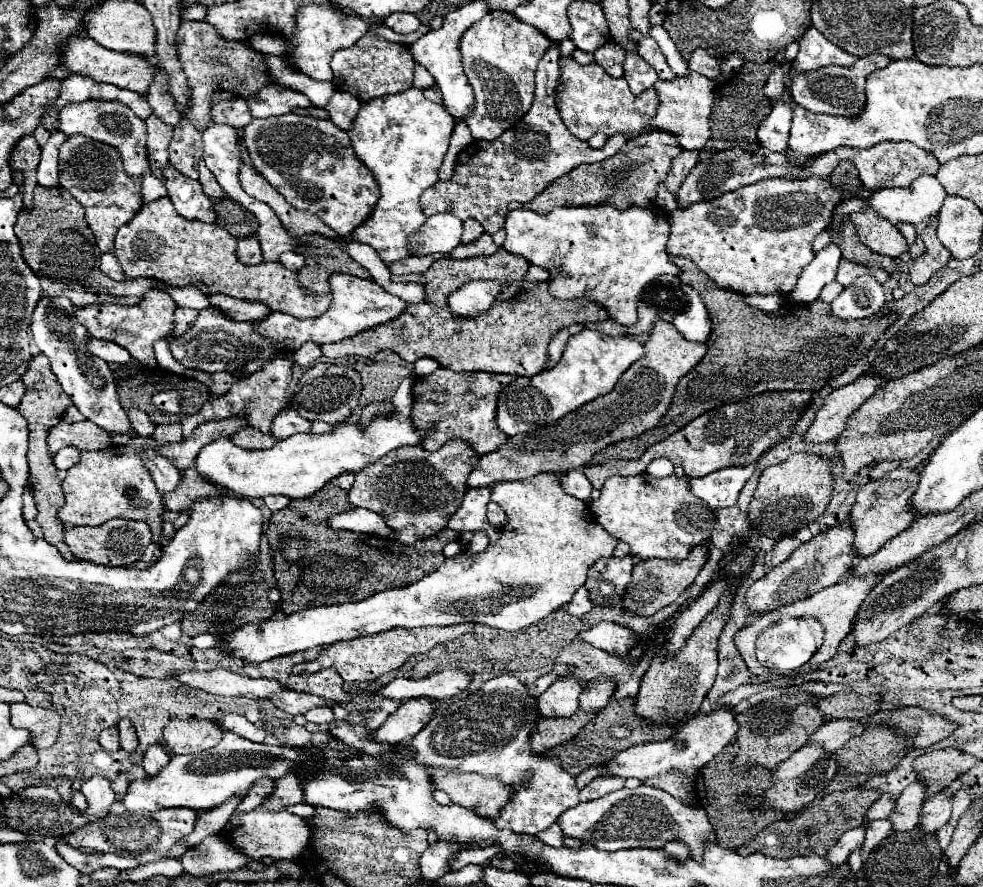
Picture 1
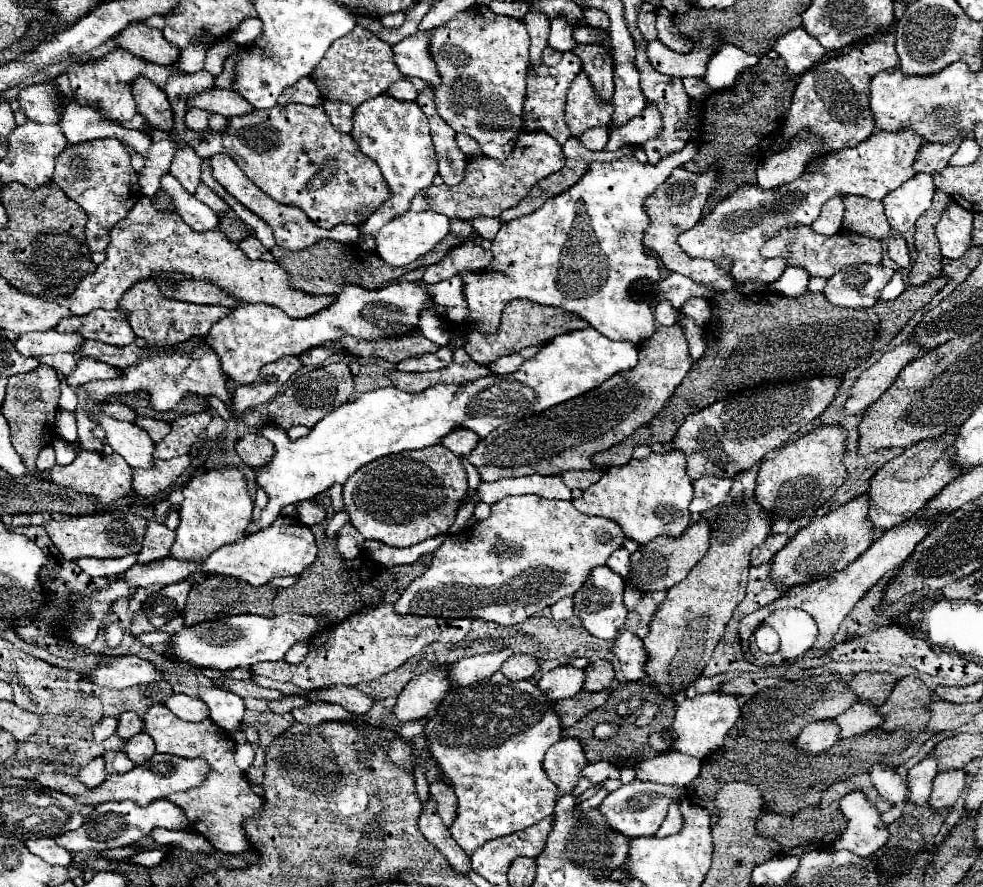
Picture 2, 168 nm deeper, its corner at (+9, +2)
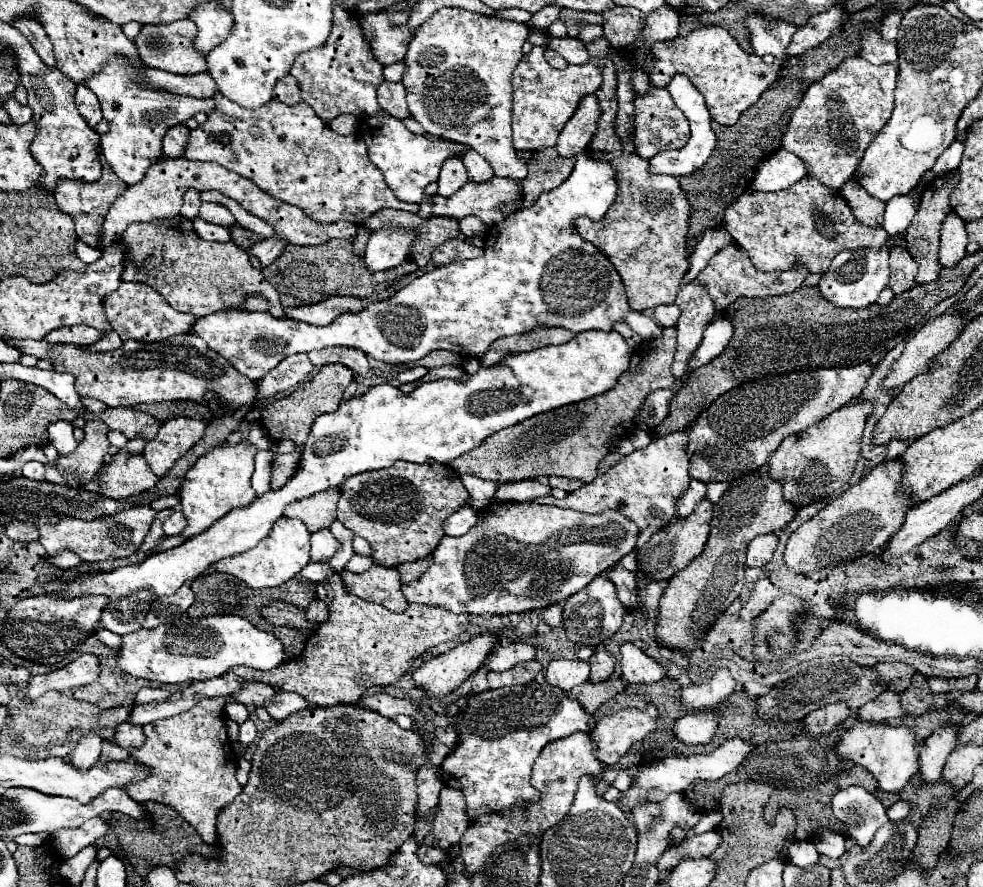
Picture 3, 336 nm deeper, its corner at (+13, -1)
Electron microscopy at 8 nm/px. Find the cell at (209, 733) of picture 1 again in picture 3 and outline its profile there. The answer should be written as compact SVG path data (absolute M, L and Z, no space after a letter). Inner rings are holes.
M205 699L191 711L145 725L147 739L143 747L131 751L131 757L151 767L151 775L141 783L129 785L127 793L139 803L157 801L173 807L209 845L219 843L219 811L241 793L241 785L235 779L235 751L223 727L225 703L225 699Z

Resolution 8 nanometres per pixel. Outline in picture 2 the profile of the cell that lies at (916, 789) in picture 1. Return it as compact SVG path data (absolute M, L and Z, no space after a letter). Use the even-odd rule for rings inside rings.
M925 756L919 764L915 764L907 774L909 800L913 800L915 804L925 804L929 800L935 776L937 776L935 756Z

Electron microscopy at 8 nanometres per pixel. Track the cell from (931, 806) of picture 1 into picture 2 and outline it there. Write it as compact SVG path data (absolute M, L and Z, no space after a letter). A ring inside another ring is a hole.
M947 770L947 772L939 772L933 780L933 790L931 790L931 798L929 804L933 808L949 808L955 804L955 800L959 798L959 794L965 788L965 770Z

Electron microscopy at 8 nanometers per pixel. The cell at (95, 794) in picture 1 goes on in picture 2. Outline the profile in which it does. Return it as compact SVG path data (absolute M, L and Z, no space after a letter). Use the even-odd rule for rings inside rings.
M97 756L95 760L91 760L87 766L83 766L79 770L79 780L89 786L89 788L97 788L103 780L105 780L105 764L103 758Z

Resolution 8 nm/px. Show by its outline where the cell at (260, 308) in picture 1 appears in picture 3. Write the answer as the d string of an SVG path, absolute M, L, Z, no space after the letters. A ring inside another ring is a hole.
M125 281L117 291L113 291L113 295L109 295L109 299L105 299L105 315L113 331L117 331L123 341L135 339L143 343L169 339L177 333L189 333L197 321L195 315L175 311L153 287L145 283L125 283Z

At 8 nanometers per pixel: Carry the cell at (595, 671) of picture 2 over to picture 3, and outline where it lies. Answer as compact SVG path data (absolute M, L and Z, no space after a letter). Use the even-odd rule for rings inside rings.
M597 649L589 659L589 667L591 667L591 675L589 675L591 683L607 681L615 671L615 657L605 649Z

